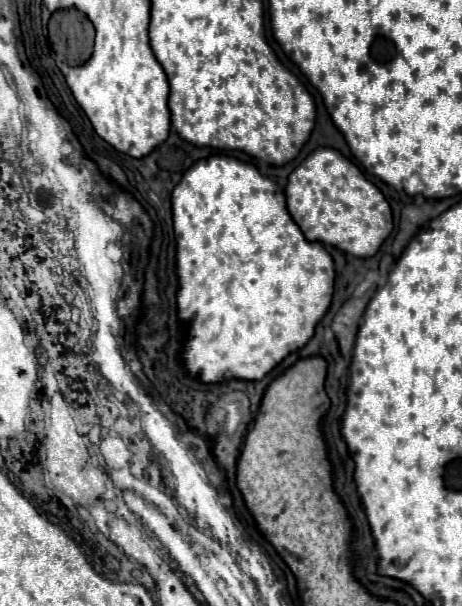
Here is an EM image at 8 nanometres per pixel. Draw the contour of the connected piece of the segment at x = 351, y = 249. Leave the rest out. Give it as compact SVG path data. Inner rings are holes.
M317 149L313 151L287 179L285 187L285 199L287 199L287 209L297 223L297 227L303 231L307 241L319 241L323 245L337 247L343 253L355 255L355 257L373 257L381 243L389 237L393 229L393 217L391 217L391 207L381 195L381 191L365 179L361 169L353 165L349 159L345 159L339 151L335 149Z

